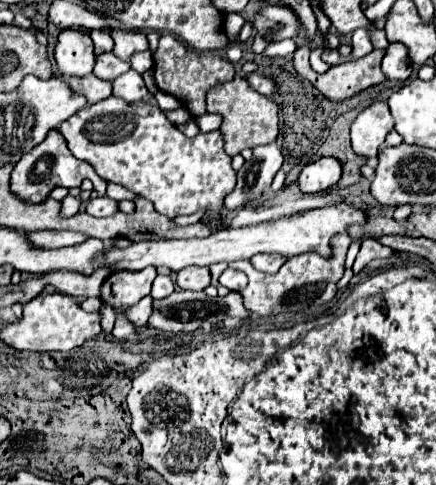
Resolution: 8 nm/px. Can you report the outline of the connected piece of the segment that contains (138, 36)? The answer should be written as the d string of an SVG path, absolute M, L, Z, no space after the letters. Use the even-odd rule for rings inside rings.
M115 28L111 34L113 34L113 40L115 40L113 54L115 54L117 58L121 58L121 60L129 60L129 56L131 56L133 52L149 50L149 42L147 42L147 36L145 36L143 32Z

